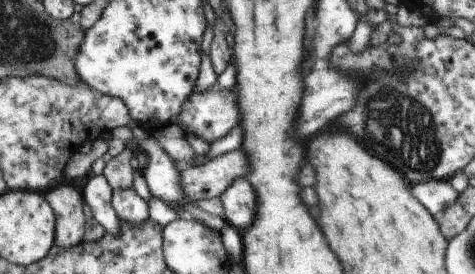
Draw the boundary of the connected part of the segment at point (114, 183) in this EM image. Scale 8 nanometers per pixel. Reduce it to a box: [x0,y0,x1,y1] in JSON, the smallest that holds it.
[104,144,136,189]

